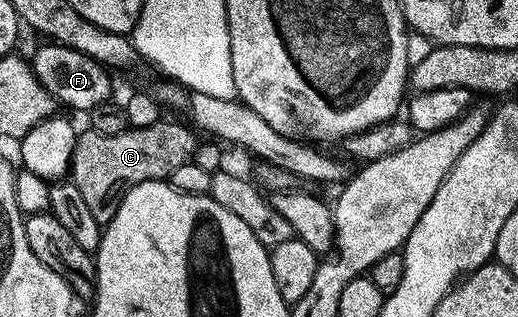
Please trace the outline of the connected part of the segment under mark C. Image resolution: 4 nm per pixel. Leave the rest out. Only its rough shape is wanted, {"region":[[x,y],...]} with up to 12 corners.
{"region":[[185,122],[78,135],[69,178],[103,225],[196,155]]}

